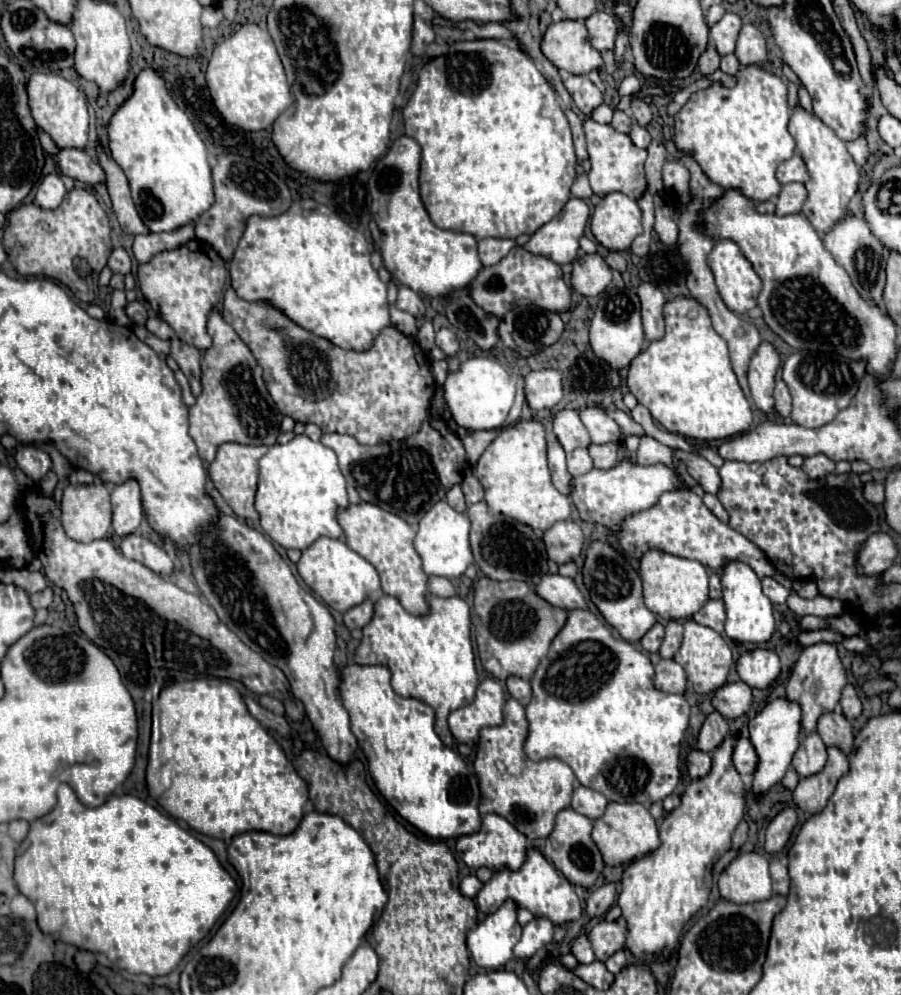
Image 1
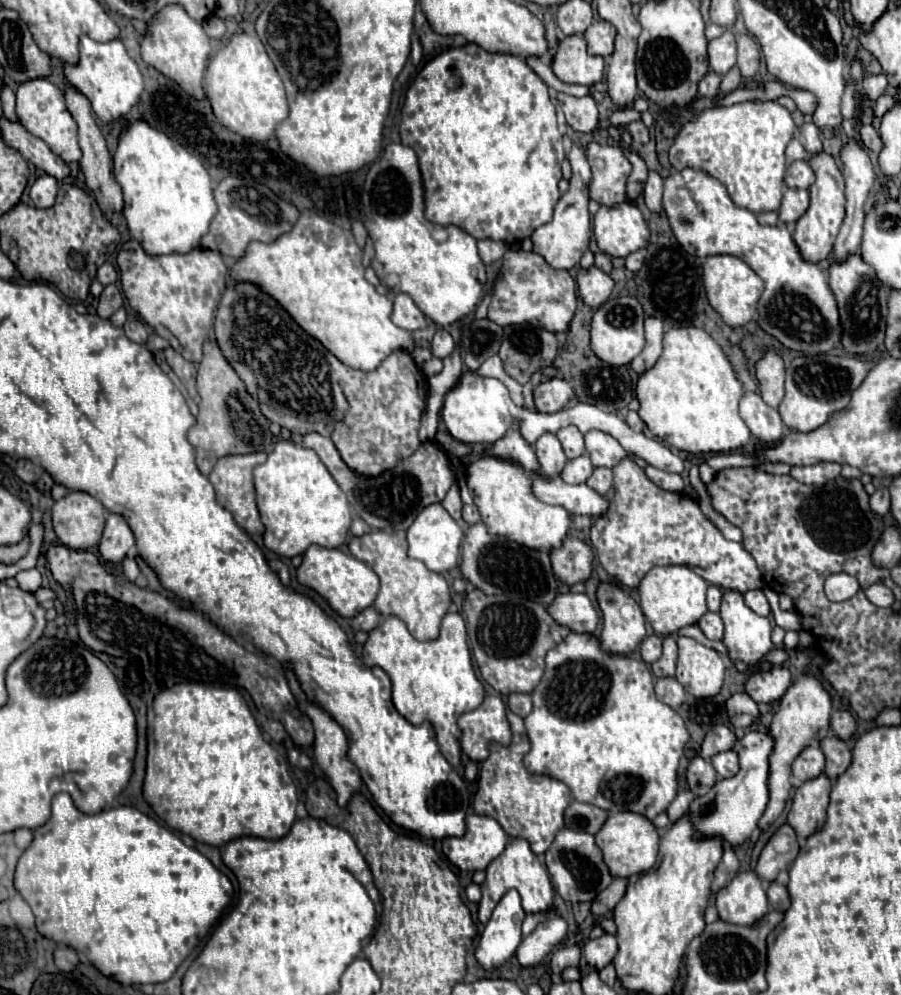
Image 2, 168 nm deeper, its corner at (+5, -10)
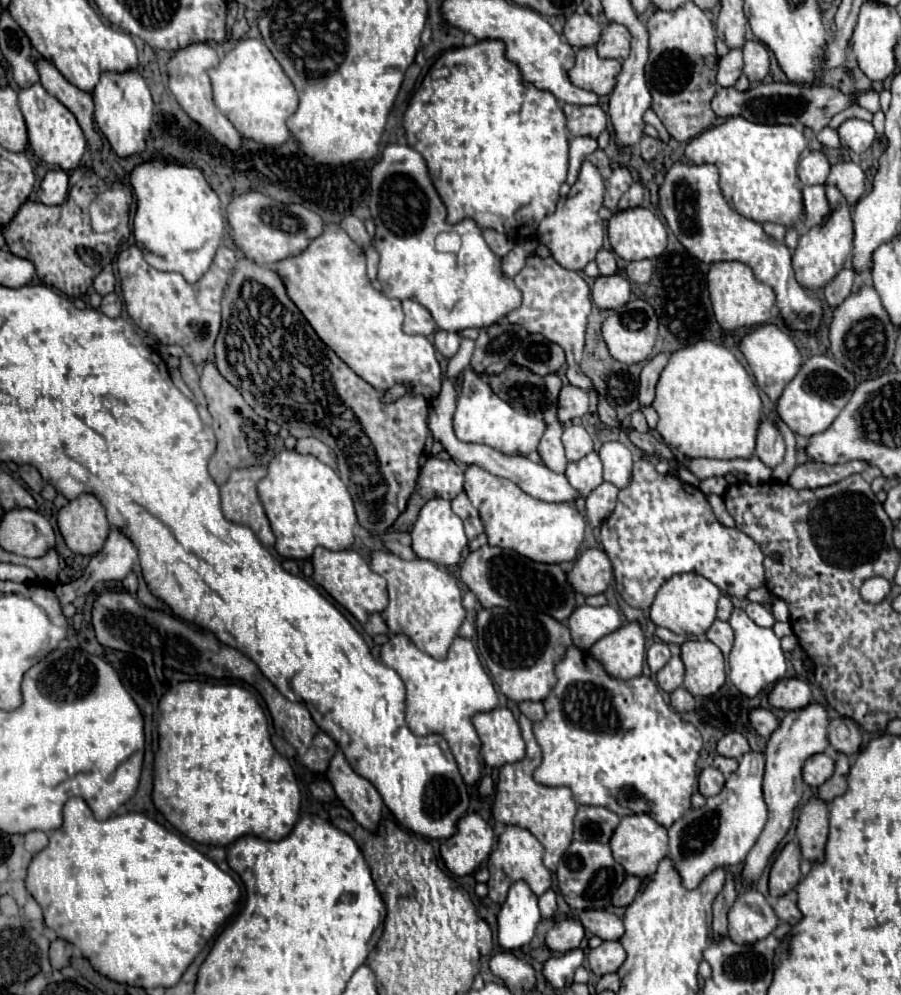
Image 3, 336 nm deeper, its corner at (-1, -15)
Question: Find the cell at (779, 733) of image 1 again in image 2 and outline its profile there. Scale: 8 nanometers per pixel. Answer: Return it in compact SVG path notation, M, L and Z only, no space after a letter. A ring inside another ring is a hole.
M747 732L739 742L739 772L733 778L719 780L705 796L697 796L687 812L691 826L693 826L693 838L705 840L705 838L721 838L729 842L733 848L741 846L751 832L757 828L759 818L765 812L767 800L769 800L769 754L773 750L773 738L767 732Z

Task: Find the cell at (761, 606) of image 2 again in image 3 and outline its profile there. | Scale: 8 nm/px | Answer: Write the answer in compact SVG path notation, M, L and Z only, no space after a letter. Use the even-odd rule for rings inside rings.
M747 603L745 611L747 611L747 615L749 615L757 625L761 625L761 627L773 627L773 623L775 623L769 607L765 607L765 605L761 605L761 603Z

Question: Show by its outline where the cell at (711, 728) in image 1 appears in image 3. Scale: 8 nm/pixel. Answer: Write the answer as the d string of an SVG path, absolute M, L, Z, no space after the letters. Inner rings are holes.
M727 733L719 739L717 743L717 753L723 757L733 757L739 759L749 751L749 743L741 733Z

